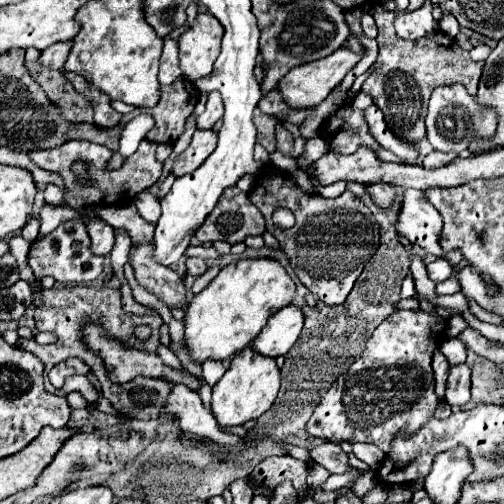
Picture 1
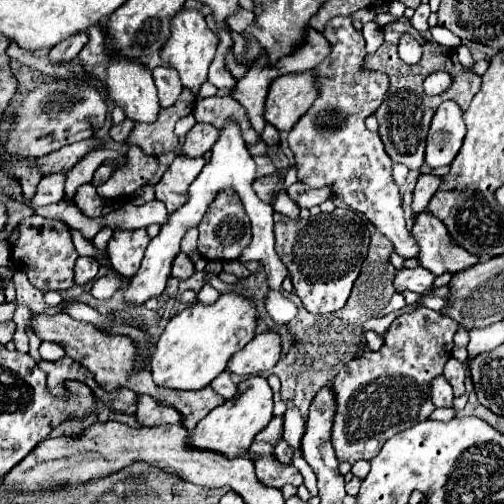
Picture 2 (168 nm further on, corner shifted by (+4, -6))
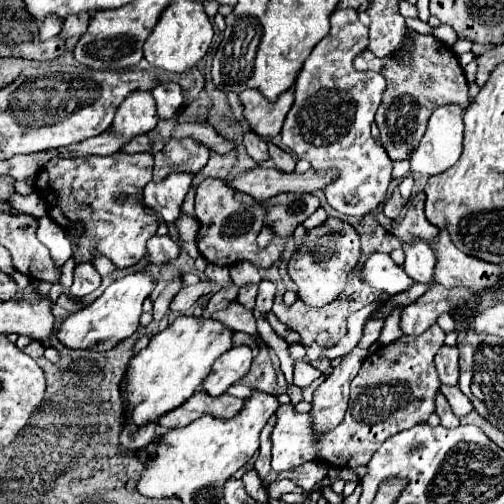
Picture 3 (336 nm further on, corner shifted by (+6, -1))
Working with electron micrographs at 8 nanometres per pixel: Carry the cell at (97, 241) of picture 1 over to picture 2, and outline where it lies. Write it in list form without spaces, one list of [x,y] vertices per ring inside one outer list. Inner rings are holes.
[[[84,256],[84,258],[78,258],[76,260],[76,268],[74,268],[74,280],[78,286],[84,286],[88,282],[92,282],[98,274],[98,262],[90,256]]]

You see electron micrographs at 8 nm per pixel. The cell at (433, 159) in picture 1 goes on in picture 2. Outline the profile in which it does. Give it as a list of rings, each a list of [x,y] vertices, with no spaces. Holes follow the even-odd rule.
[[[422,174],[416,182],[414,188],[414,200],[412,200],[412,216],[416,218],[418,214],[422,214],[432,198],[432,194],[438,190],[440,186],[440,178],[432,176],[432,174]]]

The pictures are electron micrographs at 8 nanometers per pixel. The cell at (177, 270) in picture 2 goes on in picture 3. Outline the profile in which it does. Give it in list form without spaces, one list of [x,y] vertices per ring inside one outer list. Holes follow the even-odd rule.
[[[154,235],[148,241],[148,251],[146,251],[146,259],[150,259],[154,265],[164,265],[170,263],[174,259],[178,259],[178,245],[168,237],[168,235]]]

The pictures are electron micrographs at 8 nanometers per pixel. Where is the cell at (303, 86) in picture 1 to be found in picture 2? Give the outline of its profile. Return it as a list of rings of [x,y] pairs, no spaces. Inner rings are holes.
[[[310,72],[284,74],[276,78],[268,88],[264,120],[280,132],[288,132],[316,100],[316,94],[318,90]]]

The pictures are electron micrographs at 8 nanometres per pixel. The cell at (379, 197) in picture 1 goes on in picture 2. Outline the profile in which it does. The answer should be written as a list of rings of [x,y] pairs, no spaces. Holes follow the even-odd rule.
[[[336,16],[332,18],[326,28],[324,28],[324,38],[330,42],[332,52],[316,66],[312,68],[312,74],[316,78],[318,84],[318,98],[312,102],[312,106],[308,108],[308,112],[296,122],[296,126],[290,130],[288,134],[288,144],[290,150],[296,158],[296,168],[298,168],[298,180],[308,184],[310,188],[324,188],[330,186],[332,196],[342,198],[348,208],[352,208],[354,212],[364,214],[396,248],[396,252],[404,258],[418,258],[418,242],[414,240],[414,236],[410,234],[410,230],[406,228],[404,222],[404,214],[402,214],[402,200],[400,200],[400,192],[398,186],[392,178],[392,166],[394,162],[390,160],[390,156],[384,150],[384,144],[378,136],[378,132],[370,132],[364,124],[364,120],[376,112],[388,92],[388,76],[382,72],[366,72],[362,70],[362,60],[366,56],[366,46],[364,46],[364,36],[360,30],[356,30],[352,26],[350,16]]]

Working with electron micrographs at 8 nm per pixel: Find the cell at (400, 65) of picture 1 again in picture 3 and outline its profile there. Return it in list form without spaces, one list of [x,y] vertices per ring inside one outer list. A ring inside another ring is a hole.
[[[408,29],[402,43],[400,57],[410,57],[408,61],[396,57],[376,57],[370,49],[364,49],[356,59],[354,67],[360,71],[378,71],[386,77],[388,89],[382,95],[382,103],[376,113],[376,125],[380,129],[380,143],[392,161],[410,159],[410,153],[418,147],[426,133],[426,125],[434,109],[446,103],[456,103],[462,109],[468,107],[468,81],[464,69],[452,49],[432,35],[422,35]]]

